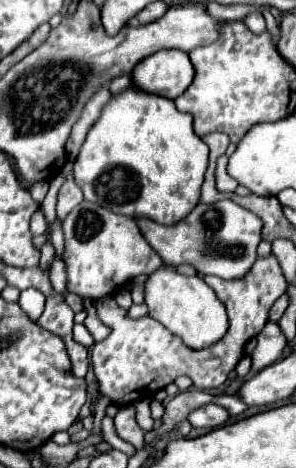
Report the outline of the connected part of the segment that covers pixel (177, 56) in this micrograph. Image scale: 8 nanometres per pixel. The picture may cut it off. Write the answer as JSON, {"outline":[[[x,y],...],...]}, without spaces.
{"outline":[[[162,49],[140,61],[132,71],[132,83],[160,97],[176,99],[194,79],[194,67],[186,51]]]}

